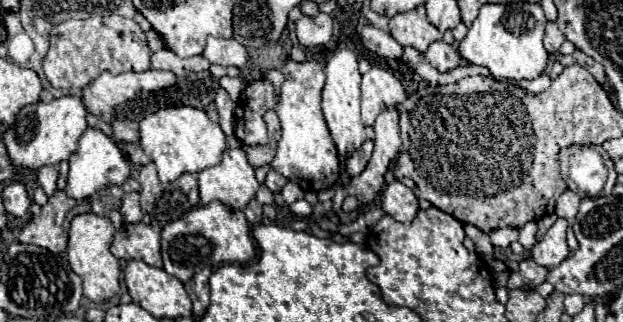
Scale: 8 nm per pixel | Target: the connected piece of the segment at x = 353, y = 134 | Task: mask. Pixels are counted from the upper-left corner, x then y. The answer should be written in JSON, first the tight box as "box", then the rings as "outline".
{"box":[322,49,366,155],"outline":[[[350,49],[336,51],[328,65],[326,65],[326,85],[322,91],[322,111],[330,135],[338,147],[340,155],[356,153],[362,143],[366,141],[364,123],[360,121],[360,73],[358,73],[358,59]]]}

